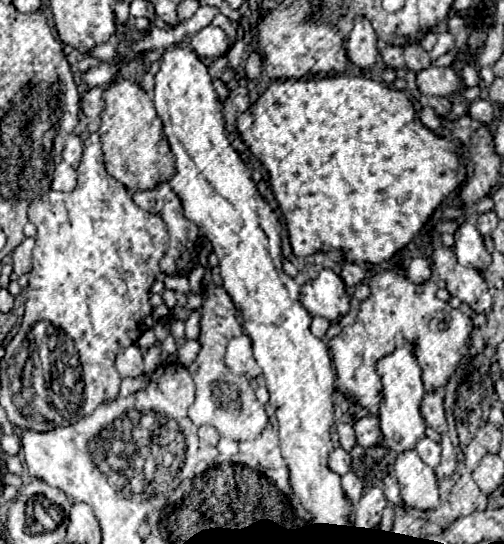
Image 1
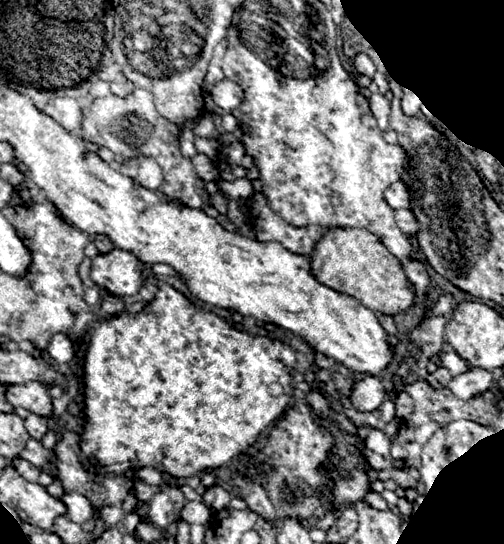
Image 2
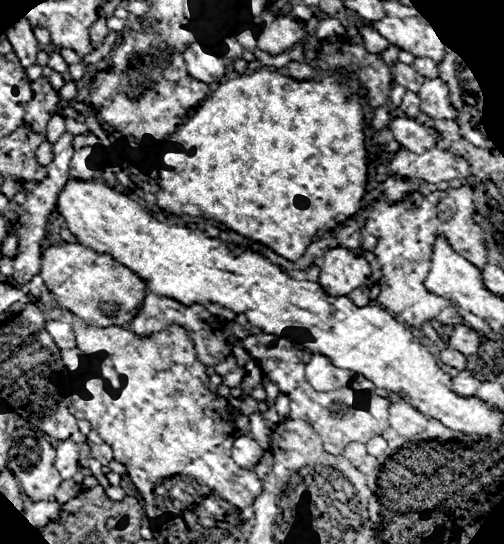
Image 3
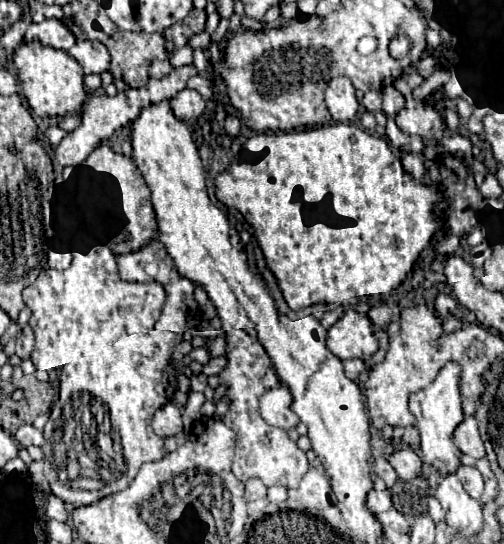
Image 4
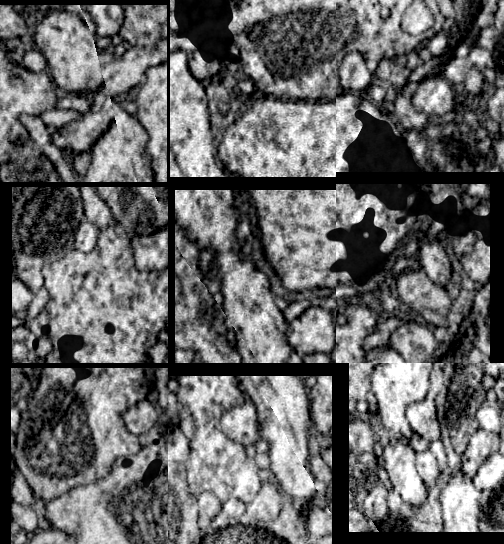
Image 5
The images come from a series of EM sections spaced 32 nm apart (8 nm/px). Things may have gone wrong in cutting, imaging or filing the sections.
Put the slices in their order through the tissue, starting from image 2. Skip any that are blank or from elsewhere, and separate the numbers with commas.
2, 1, 3, 4, 5

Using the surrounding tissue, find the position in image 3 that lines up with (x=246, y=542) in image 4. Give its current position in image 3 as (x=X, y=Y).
(x=383, y=501)

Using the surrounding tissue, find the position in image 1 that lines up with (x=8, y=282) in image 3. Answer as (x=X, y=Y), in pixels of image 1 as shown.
(x=72, y=76)

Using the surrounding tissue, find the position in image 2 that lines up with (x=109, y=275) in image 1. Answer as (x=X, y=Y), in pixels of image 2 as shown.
(x=299, y=149)

